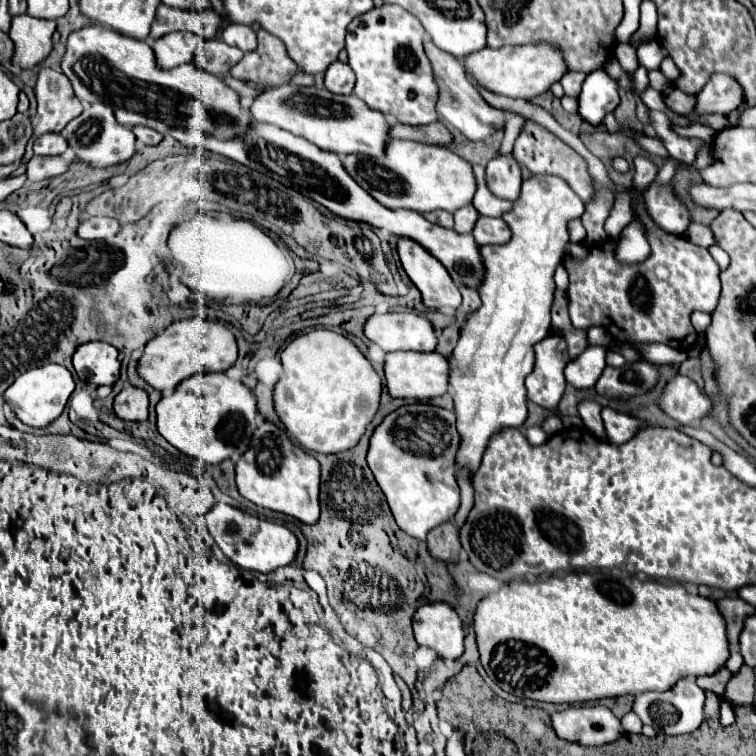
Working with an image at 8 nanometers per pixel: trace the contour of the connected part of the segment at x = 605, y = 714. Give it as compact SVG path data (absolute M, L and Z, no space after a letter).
M605 706L567 708L551 716L559 738L583 746L601 746L623 736L621 722Z

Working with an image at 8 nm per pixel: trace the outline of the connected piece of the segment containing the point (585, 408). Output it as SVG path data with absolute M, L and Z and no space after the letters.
M581 400L581 402L577 404L577 410L579 410L579 416L581 416L585 428L587 428L589 432L593 432L597 438L607 440L607 438L605 438L603 420L601 420L601 406L599 406L595 400Z

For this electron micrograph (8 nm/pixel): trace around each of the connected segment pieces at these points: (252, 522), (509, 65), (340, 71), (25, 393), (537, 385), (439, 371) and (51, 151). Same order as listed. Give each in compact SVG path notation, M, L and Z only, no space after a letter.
M215 504L207 512L207 528L211 536L215 538L217 546L223 550L223 554L235 566L245 568L245 570L257 570L263 574L273 572L281 566L291 564L297 552L297 538L287 528L273 524L269 520L259 520L227 504Z
M539 42L525 46L501 46L497 50L483 48L479 52L473 52L465 60L465 72L473 82L485 86L491 92L509 98L529 100L547 92L555 82L559 82L569 72L569 68L565 64L561 48L555 48L547 42Z
M333 62L325 72L325 88L335 94L351 94L355 86L355 74L349 64Z
M45 364L41 368L31 368L23 372L3 394L5 402L11 406L11 410L17 414L17 418L31 426L31 428L45 428L53 420L59 418L63 412L67 398L75 390L75 382L71 378L71 372L59 364Z
M549 334L539 344L535 344L535 366L533 372L525 378L527 398L541 408L555 410L563 396L563 368L567 362L567 342L561 336Z
M389 352L385 356L385 380L391 398L405 400L429 400L435 396L443 396L447 392L449 378L449 362L439 352L419 354L419 352Z
M43 134L35 140L33 150L39 156L59 156L67 150L67 142L61 134Z

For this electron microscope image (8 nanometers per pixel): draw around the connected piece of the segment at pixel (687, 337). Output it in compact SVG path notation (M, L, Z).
M635 156L633 172L633 190L639 192L637 218L645 226L651 256L643 264L621 264L615 258L617 238L609 238L603 244L589 248L589 254L583 260L567 252L563 266L569 272L567 298L571 324L576 329L603 326L617 342L631 348L635 348L635 344L661 342L677 350L689 350L697 340L691 314L695 310L715 310L721 292L721 270L709 256L707 248L695 246L683 236L663 232L651 216L647 216L643 192L659 172L657 164L647 156Z

